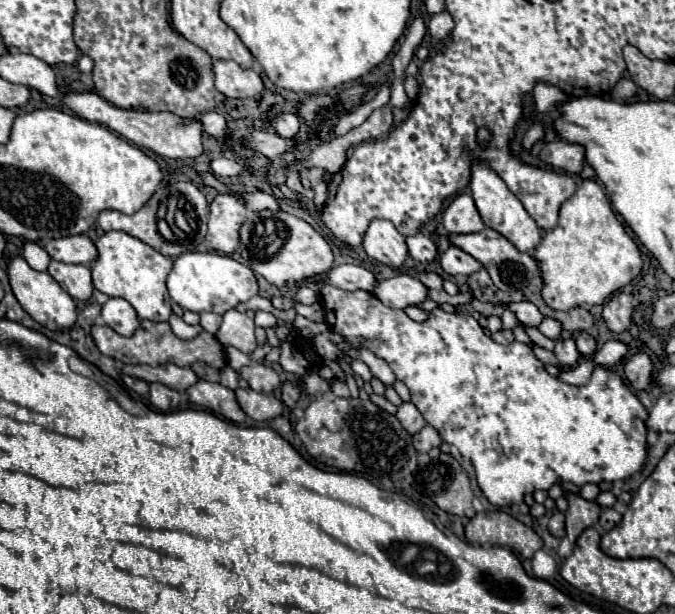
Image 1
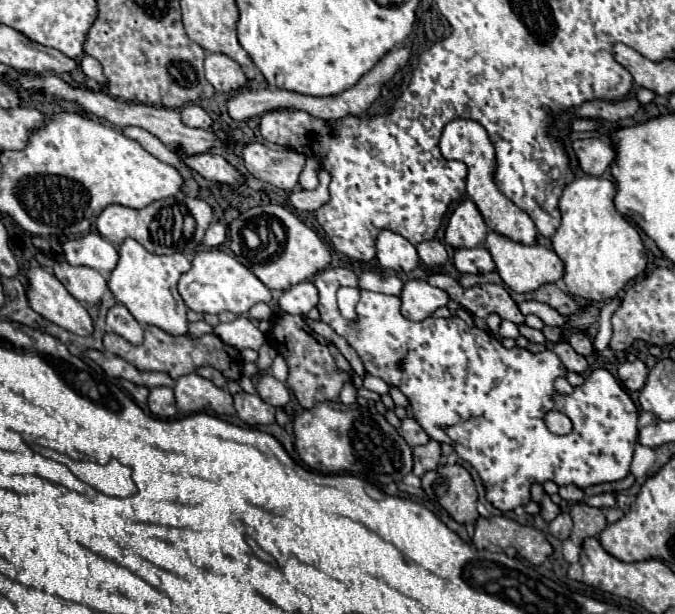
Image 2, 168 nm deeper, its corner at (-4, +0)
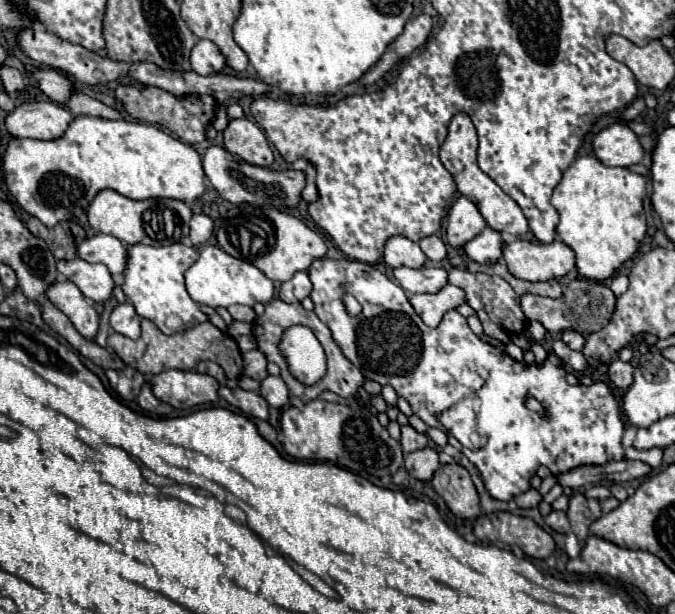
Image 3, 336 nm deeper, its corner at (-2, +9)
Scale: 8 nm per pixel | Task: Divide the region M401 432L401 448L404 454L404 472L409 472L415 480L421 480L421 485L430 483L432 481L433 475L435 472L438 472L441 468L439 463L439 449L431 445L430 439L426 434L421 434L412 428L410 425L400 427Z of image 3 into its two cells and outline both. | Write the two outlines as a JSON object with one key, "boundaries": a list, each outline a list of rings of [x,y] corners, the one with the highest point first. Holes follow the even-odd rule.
{"boundaries":[[[[410,425],[400,427],[400,432],[401,432],[400,444],[404,455],[431,446],[431,441],[427,437],[427,435],[417,432]]],[[[431,445],[416,452],[404,455],[404,472],[409,472],[415,480],[421,480],[421,485],[430,483],[435,472],[441,468],[439,449]]]]}

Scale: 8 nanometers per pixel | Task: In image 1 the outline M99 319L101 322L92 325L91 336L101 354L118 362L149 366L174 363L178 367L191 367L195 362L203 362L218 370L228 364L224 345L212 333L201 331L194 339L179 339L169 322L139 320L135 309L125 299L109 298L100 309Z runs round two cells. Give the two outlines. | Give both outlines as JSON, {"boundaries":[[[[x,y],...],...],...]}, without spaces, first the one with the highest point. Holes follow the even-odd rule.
{"boundaries":[[[[109,298],[100,309],[99,319],[101,323],[107,324],[113,331],[124,337],[133,335],[140,326],[135,309],[121,298]]],[[[140,320],[140,326],[129,337],[119,335],[107,324],[97,322],[92,325],[91,336],[101,354],[125,364],[157,366],[174,363],[178,367],[191,367],[195,362],[203,362],[218,370],[228,364],[224,345],[212,333],[201,331],[201,334],[194,339],[182,340],[175,336],[169,322]]]]}

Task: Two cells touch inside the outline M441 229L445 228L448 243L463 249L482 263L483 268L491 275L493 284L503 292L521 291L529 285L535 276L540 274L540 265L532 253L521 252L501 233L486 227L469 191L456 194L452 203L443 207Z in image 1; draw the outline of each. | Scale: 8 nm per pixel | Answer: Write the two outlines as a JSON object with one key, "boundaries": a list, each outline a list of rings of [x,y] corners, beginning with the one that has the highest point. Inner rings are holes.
{"boundaries":[[[[469,191],[456,194],[452,203],[443,207],[441,216],[443,217],[441,229],[445,228],[445,235],[477,233],[486,226]]],[[[486,227],[477,233],[466,235],[446,235],[448,243],[463,249],[482,263],[483,268],[491,275],[493,284],[503,292],[521,291],[529,285],[535,276],[540,274],[540,265],[532,253],[521,252],[501,233]]]]}

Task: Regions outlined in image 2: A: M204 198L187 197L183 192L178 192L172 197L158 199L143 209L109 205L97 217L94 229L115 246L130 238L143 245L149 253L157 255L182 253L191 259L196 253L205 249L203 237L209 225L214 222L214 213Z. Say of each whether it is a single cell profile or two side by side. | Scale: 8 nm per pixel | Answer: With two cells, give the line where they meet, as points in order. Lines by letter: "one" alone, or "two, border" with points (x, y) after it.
A: one

